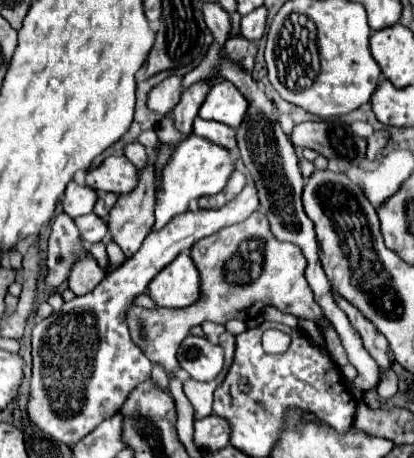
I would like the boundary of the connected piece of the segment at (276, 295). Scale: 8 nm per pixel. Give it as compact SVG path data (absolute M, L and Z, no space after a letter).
M256 210L242 224L222 228L214 236L198 240L190 250L192 260L200 272L200 298L184 308L140 308L130 306L126 312L126 324L132 334L132 342L144 352L152 364L160 364L168 376L178 374L176 350L188 336L192 326L204 320L226 324L232 318L250 320L258 316L266 306L274 306L280 312L296 318L318 320L324 318L322 310L312 298L312 288L304 278L306 258L296 244L280 242L272 236L266 216Z

